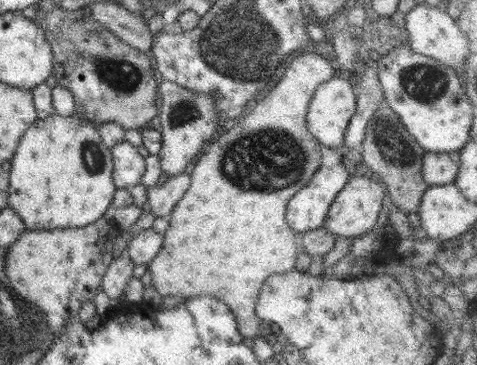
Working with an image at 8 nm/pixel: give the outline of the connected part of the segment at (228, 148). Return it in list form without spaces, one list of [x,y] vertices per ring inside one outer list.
[[[314,48],[309,51],[300,51],[297,55],[292,55],[287,62],[285,62],[285,71],[278,83],[273,89],[263,96],[260,96],[256,103],[251,104],[250,112],[246,113],[242,118],[237,121],[233,121],[230,125],[227,125],[217,136],[215,140],[209,142],[204,148],[203,152],[198,155],[195,160],[194,169],[192,169],[191,182],[184,192],[184,195],[180,198],[180,201],[175,203],[172,211],[168,215],[169,227],[164,235],[164,243],[162,249],[156,254],[156,257],[148,264],[147,269],[152,275],[151,285],[153,285],[162,297],[168,297],[171,295],[174,297],[198,297],[198,295],[210,295],[210,297],[216,297],[232,310],[235,316],[236,323],[238,324],[239,334],[247,341],[251,338],[259,337],[261,326],[267,325],[265,322],[259,320],[257,313],[255,312],[255,303],[258,297],[258,291],[264,283],[266,277],[270,277],[272,273],[284,273],[284,271],[292,271],[294,265],[296,265],[296,256],[300,251],[298,233],[295,233],[293,229],[286,223],[286,210],[290,198],[305,185],[308,185],[310,178],[317,173],[322,167],[322,154],[320,152],[319,142],[309,131],[306,123],[306,114],[309,108],[310,100],[316,88],[325,81],[332,79],[339,72],[337,66],[332,61],[331,57],[322,53],[318,48]]]

